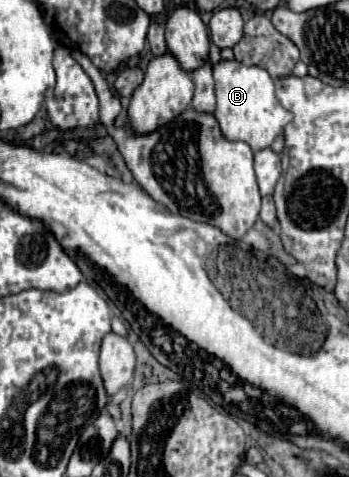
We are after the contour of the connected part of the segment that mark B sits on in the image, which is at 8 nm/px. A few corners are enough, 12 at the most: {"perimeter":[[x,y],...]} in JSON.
{"perimeter":[[213,66],[227,140],[269,148],[291,122],[263,68]]}

